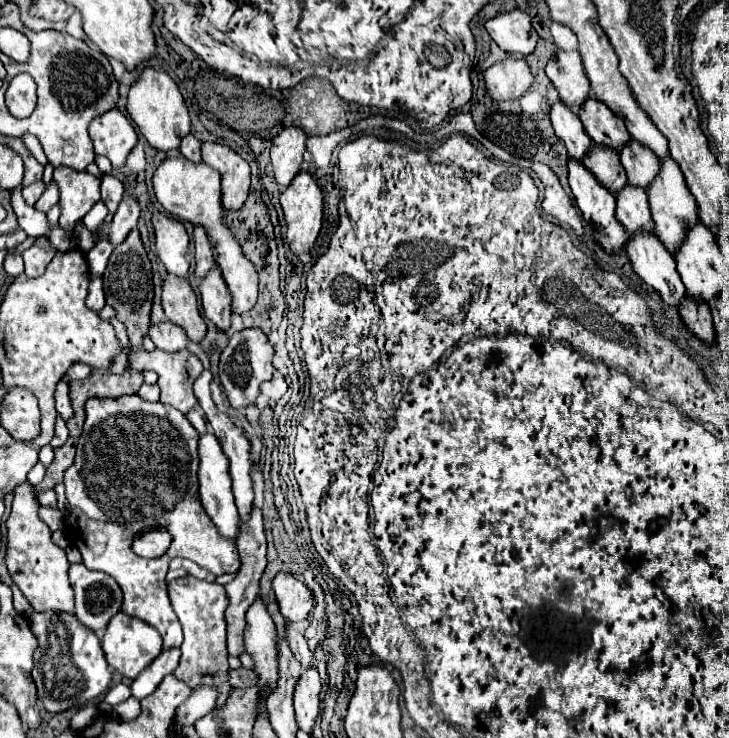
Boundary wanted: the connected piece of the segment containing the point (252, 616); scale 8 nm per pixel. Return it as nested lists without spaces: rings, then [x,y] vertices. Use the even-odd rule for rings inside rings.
[[[257,597],[247,611],[245,627],[245,651],[251,653],[255,661],[255,671],[259,673],[261,685],[277,683],[277,645],[275,645],[275,623],[267,613],[267,605]]]

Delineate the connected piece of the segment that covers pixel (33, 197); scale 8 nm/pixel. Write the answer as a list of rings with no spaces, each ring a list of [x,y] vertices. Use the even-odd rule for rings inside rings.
[[[37,181],[37,183],[29,185],[29,187],[23,187],[21,193],[23,193],[23,199],[25,199],[27,205],[35,205],[37,199],[43,195],[43,191],[45,191],[45,183],[43,181]]]

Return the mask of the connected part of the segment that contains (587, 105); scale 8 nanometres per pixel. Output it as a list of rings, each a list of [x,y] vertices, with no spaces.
[[[593,97],[581,105],[579,119],[583,121],[585,133],[601,147],[613,147],[613,151],[621,153],[621,147],[625,147],[625,143],[631,139],[625,121],[619,119],[605,103]]]

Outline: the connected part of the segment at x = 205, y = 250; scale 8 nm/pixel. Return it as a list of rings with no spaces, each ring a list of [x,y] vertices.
[[[197,227],[193,229],[193,241],[195,241],[195,261],[197,261],[197,277],[201,279],[209,267],[213,265],[213,247],[209,243],[209,235],[205,235],[205,227]]]

